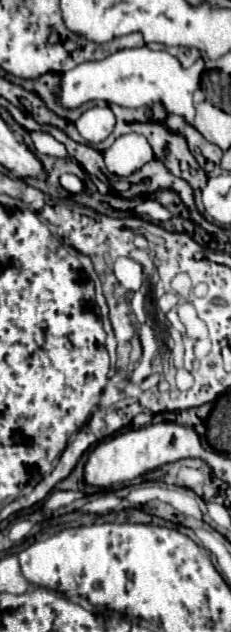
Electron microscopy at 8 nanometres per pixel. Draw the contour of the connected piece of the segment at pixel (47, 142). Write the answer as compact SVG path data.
M32 133L32 141L34 141L34 147L40 155L52 155L60 161L66 161L68 159L68 151L62 143L58 143L52 135L48 133Z

